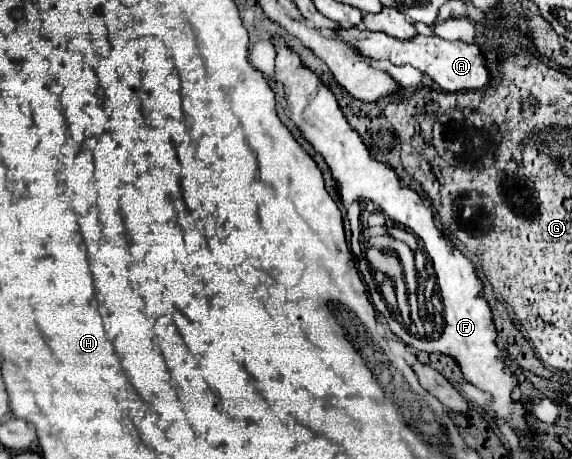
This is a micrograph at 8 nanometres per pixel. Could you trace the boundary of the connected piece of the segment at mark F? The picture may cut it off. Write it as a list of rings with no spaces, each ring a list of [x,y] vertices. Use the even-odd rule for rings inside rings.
[[[274,36],[272,38],[272,46],[276,50],[274,80],[284,86],[290,118],[294,120],[296,128],[300,130],[300,136],[308,144],[312,144],[312,148],[328,164],[332,176],[336,176],[336,186],[338,186],[342,204],[346,208],[347,218],[352,231],[351,251],[356,256],[356,260],[358,260],[358,270],[362,272],[362,278],[364,278],[364,282],[368,286],[372,304],[386,318],[390,330],[400,340],[404,340],[408,346],[414,346],[414,348],[418,348],[422,352],[440,352],[440,354],[446,354],[446,356],[454,358],[458,362],[460,370],[462,370],[464,380],[474,384],[478,390],[490,394],[490,398],[492,398],[490,400],[490,408],[496,414],[496,418],[504,420],[520,440],[534,440],[536,432],[530,430],[526,402],[512,398],[512,392],[518,388],[518,378],[516,378],[516,374],[506,374],[504,352],[496,346],[498,330],[496,330],[494,320],[492,320],[492,308],[490,308],[490,304],[482,296],[482,284],[480,284],[480,278],[476,274],[476,268],[474,268],[472,260],[466,258],[460,250],[456,250],[452,246],[452,242],[436,228],[434,214],[432,214],[430,206],[424,204],[420,194],[410,190],[410,188],[404,188],[400,184],[400,178],[392,170],[392,166],[378,162],[370,154],[370,150],[366,148],[366,144],[362,142],[358,132],[344,118],[344,114],[342,114],[342,110],[340,110],[332,90],[328,90],[328,86],[320,78],[316,78],[316,74],[310,68],[306,68],[300,62],[298,54],[288,48],[286,40],[282,36]],[[364,200],[370,200],[370,202],[378,204],[378,208],[388,218],[392,218],[396,224],[404,226],[406,230],[410,230],[414,236],[418,236],[424,242],[424,250],[426,250],[426,254],[432,260],[432,266],[436,270],[440,298],[442,298],[442,304],[444,304],[444,326],[442,328],[434,328],[434,332],[430,336],[424,336],[424,338],[412,336],[392,316],[386,300],[380,294],[380,288],[378,288],[376,280],[372,278],[370,262],[366,260],[361,247],[362,226],[360,212],[362,212],[362,206],[360,206],[360,202],[364,202]]]

